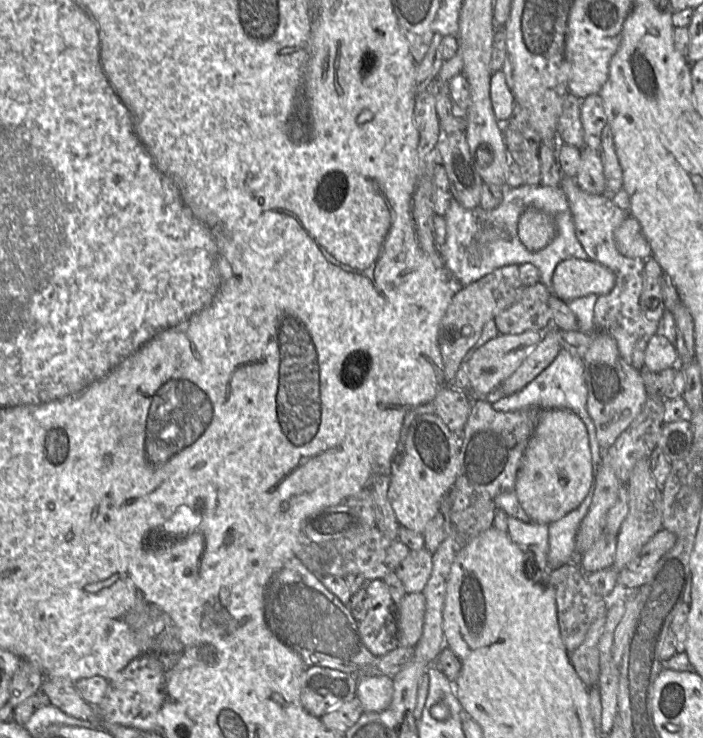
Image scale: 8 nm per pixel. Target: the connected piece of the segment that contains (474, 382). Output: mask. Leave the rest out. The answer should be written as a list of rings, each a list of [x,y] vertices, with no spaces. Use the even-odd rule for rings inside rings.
[[[527,331],[522,334],[502,335],[490,340],[471,357],[465,370],[470,390],[479,398],[486,398],[510,378],[543,339],[544,332]]]

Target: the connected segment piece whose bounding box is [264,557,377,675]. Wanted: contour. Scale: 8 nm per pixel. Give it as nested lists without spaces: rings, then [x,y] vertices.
[[[296,557],[288,559],[272,576],[265,591],[268,627],[284,645],[300,655],[306,668],[319,666],[356,675],[377,657],[363,644],[358,622],[348,606],[326,589],[319,578]]]

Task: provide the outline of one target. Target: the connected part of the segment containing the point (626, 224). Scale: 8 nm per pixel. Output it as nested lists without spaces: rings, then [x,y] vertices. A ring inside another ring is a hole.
[[[630,215],[615,230],[614,239],[618,251],[625,257],[646,261],[652,255],[639,222]]]

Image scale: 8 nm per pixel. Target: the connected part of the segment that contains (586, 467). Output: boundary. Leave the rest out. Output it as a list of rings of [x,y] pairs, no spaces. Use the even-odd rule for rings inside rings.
[[[544,410],[536,426],[517,476],[515,493],[531,521],[549,524],[577,509],[592,482],[592,462],[586,426],[568,410]]]

